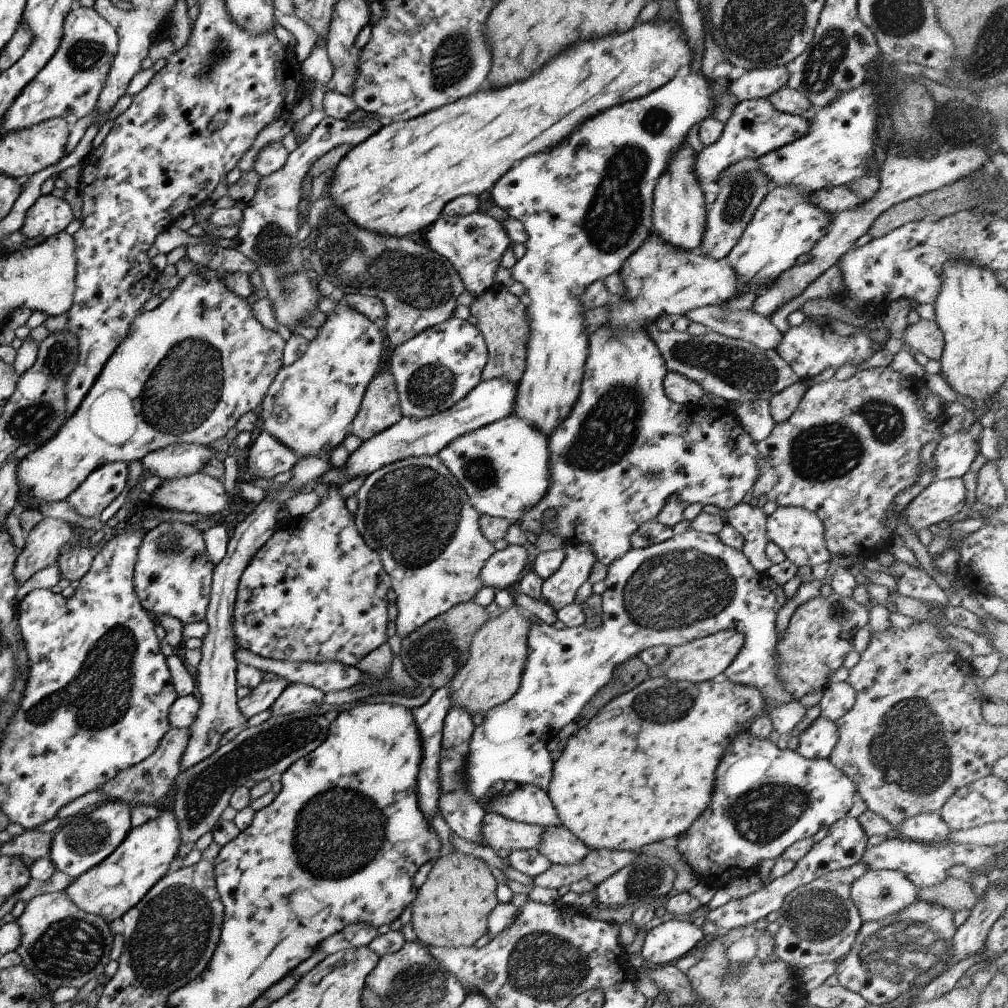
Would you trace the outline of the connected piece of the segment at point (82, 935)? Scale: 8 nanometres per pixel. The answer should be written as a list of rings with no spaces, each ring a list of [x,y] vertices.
[[[65,891],[36,896],[27,902],[24,912],[16,919],[16,924],[22,931],[20,946],[15,950],[22,958],[21,965],[26,966],[26,970],[37,976],[41,984],[44,984],[51,993],[60,986],[82,988],[91,978],[102,975],[105,966],[110,962],[113,934],[108,923],[100,916],[92,916],[80,910],[74,902],[70,902],[68,896]]]

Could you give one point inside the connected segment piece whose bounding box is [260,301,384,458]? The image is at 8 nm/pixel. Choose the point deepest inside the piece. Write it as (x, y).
(310, 406)

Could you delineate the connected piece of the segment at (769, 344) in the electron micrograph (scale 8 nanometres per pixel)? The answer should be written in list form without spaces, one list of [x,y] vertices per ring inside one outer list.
[[[709,305],[696,308],[685,316],[690,323],[704,325],[708,332],[741,339],[760,349],[776,349],[783,336],[770,318],[758,315],[752,309]]]

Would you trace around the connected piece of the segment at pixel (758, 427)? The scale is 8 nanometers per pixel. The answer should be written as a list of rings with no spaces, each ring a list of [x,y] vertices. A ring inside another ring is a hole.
[[[756,400],[740,403],[734,414],[744,431],[750,434],[756,444],[765,440],[774,429],[775,423],[768,401]]]

